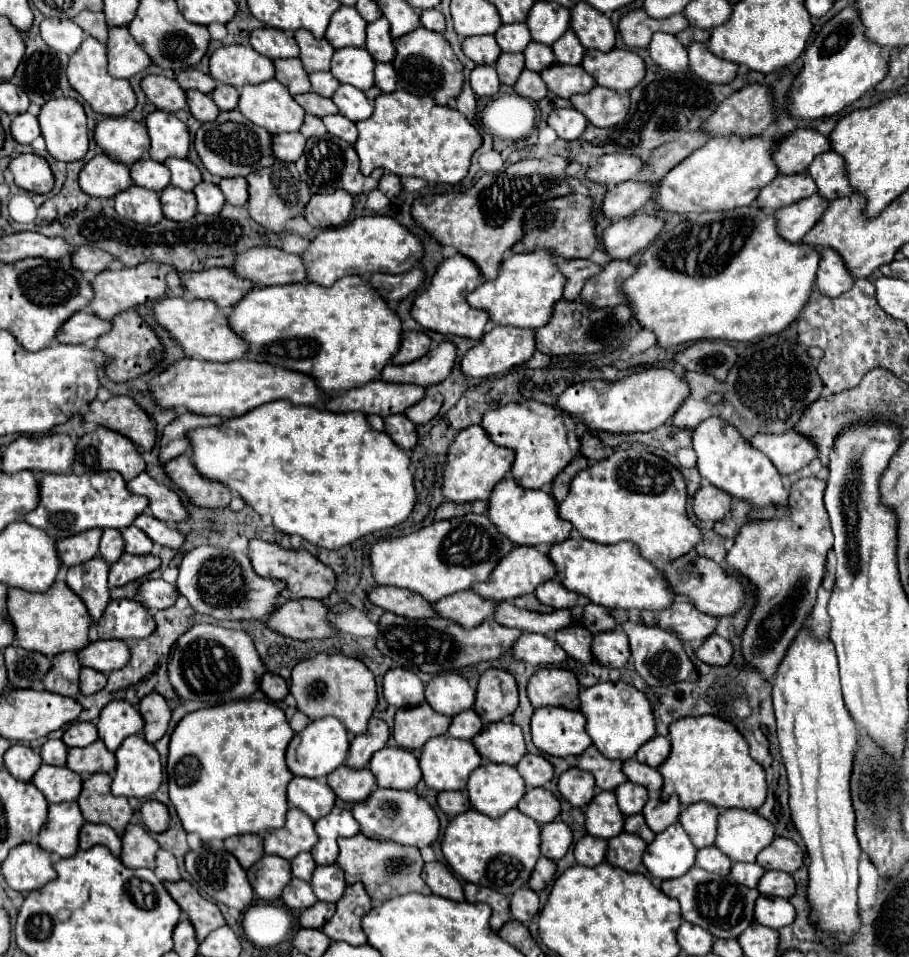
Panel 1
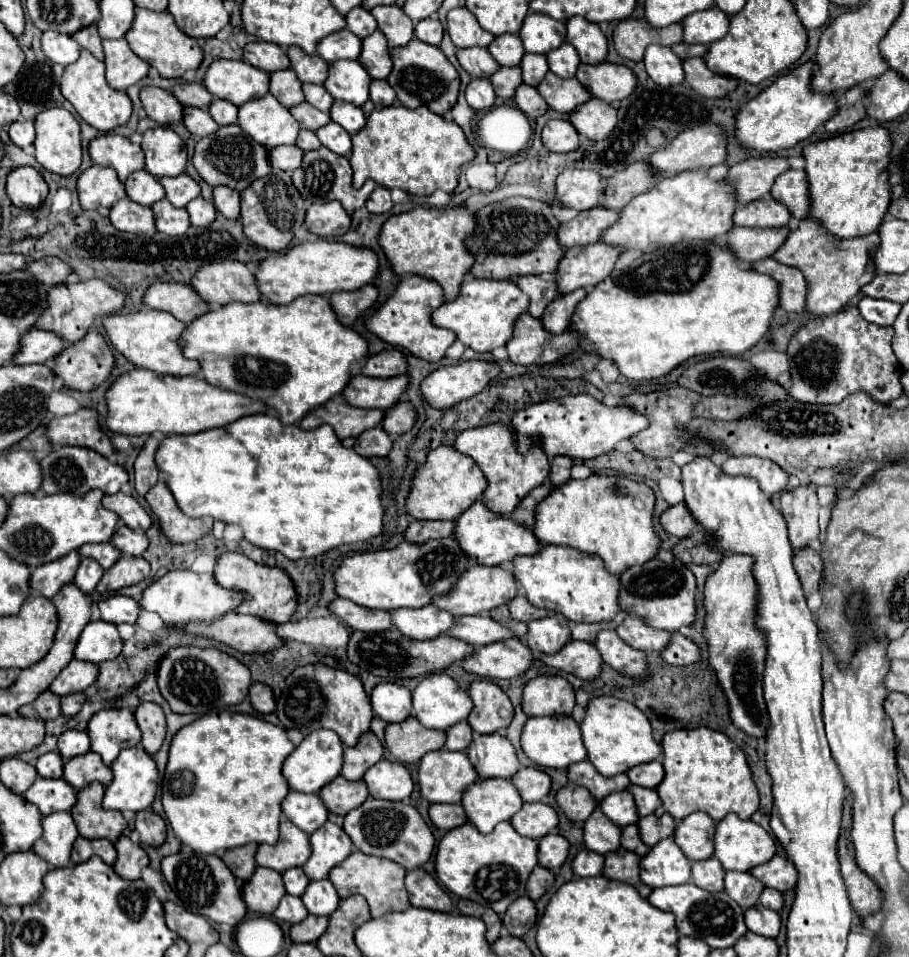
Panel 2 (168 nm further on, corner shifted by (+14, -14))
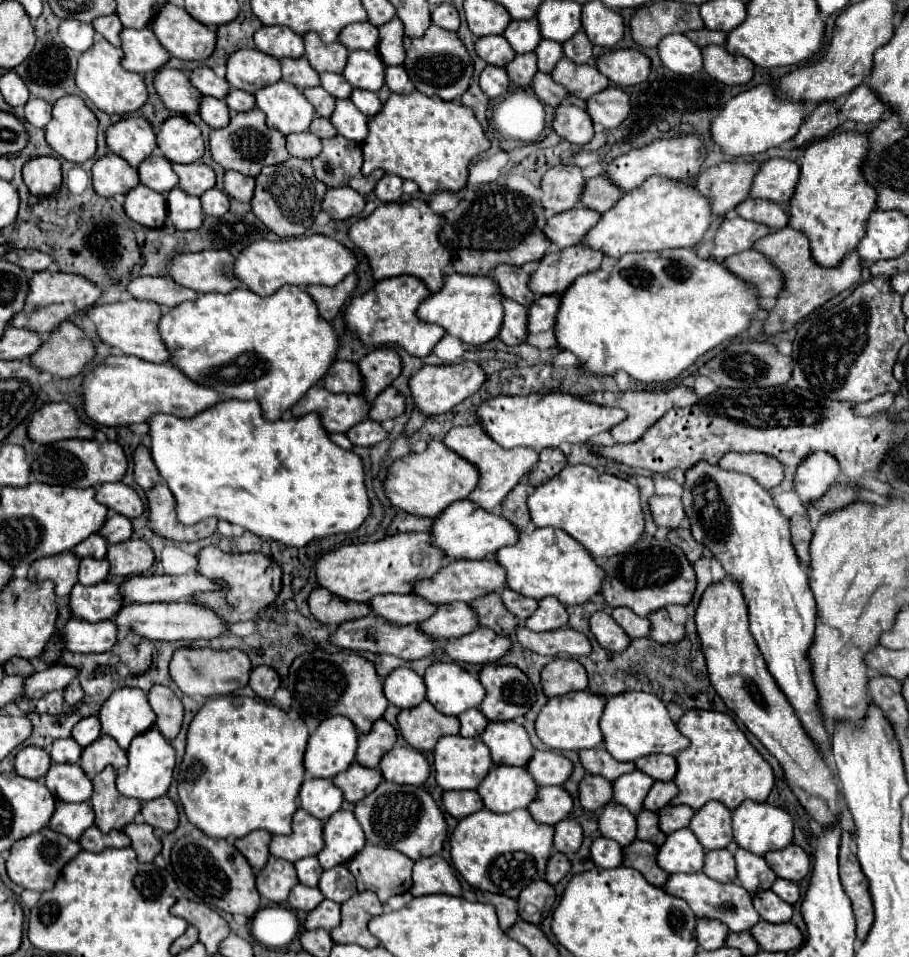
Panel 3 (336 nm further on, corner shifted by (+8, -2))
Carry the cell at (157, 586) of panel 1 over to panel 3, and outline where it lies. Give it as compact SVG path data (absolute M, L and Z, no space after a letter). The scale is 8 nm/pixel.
M112 581L96 583L84 587L76 583L70 593L70 607L74 617L82 617L86 621L102 621L114 617L124 605L124 597L120 595L120 587Z

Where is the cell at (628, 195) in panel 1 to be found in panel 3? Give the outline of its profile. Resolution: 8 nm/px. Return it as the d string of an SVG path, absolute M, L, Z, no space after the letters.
M574 207L550 217L544 233L554 245L566 249L584 241L584 235L594 227L594 223L600 221L600 217L602 215L598 211L592 211L588 207Z

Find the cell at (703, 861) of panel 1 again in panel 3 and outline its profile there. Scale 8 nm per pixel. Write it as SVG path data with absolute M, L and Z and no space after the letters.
M714 849L706 851L704 857L704 869L702 869L710 879L716 881L734 881L736 879L736 867L734 867L734 857L728 849Z

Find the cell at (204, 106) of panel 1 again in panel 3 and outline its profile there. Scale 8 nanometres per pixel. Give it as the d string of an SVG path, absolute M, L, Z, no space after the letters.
M202 97L198 113L202 121L208 123L212 129L220 129L228 125L228 119L230 119L230 109L224 105L222 99L216 99L216 97Z

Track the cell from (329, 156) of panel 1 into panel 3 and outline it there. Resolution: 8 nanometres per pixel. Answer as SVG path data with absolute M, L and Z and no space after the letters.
M342 135L322 141L322 151L312 159L314 175L326 187L352 187L360 195L374 191L384 171L372 171L368 177L360 173L362 147L356 141L348 141Z

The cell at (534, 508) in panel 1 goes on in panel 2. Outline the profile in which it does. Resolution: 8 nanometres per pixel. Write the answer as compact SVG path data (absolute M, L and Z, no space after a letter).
M476 501L472 507L468 507L456 521L454 527L454 539L458 539L458 545L470 555L472 561L478 565L500 565L504 561L512 561L518 555L534 555L540 547L534 533L512 519L504 515L494 515L484 507L480 501Z

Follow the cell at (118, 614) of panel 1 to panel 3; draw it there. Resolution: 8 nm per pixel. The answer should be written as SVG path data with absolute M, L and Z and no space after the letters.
M74 617L64 627L64 639L66 639L66 649L72 651L72 653L104 653L104 651L108 651L110 647L116 645L118 627L116 627L114 619L90 623L90 621L84 621L80 617Z

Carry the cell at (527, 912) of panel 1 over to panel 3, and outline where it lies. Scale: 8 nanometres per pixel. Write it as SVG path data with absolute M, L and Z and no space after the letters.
M546 881L530 883L518 895L518 915L528 923L538 925L546 915L546 905L550 903L552 907L552 901L554 901L552 885L548 885Z

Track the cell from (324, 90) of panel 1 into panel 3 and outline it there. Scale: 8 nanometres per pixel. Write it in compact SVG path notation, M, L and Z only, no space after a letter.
M320 73L320 85L336 99L348 99L348 95L352 93L350 83L336 73Z

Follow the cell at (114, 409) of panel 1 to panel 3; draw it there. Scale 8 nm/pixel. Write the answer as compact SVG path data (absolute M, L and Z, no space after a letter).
M60 401L60 403L46 403L38 409L28 423L28 437L38 443L54 443L60 439L94 439L96 429L84 423L76 407Z

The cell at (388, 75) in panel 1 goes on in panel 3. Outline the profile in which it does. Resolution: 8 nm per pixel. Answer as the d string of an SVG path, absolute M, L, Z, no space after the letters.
M386 67L386 85L392 93L412 93L414 87L404 71L404 67Z

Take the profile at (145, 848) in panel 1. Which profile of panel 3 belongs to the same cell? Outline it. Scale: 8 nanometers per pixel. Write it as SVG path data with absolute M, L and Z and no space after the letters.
M130 823L124 827L124 833L132 839L132 849L140 863L152 863L152 859L160 853L160 839L154 835L154 829L146 823Z

